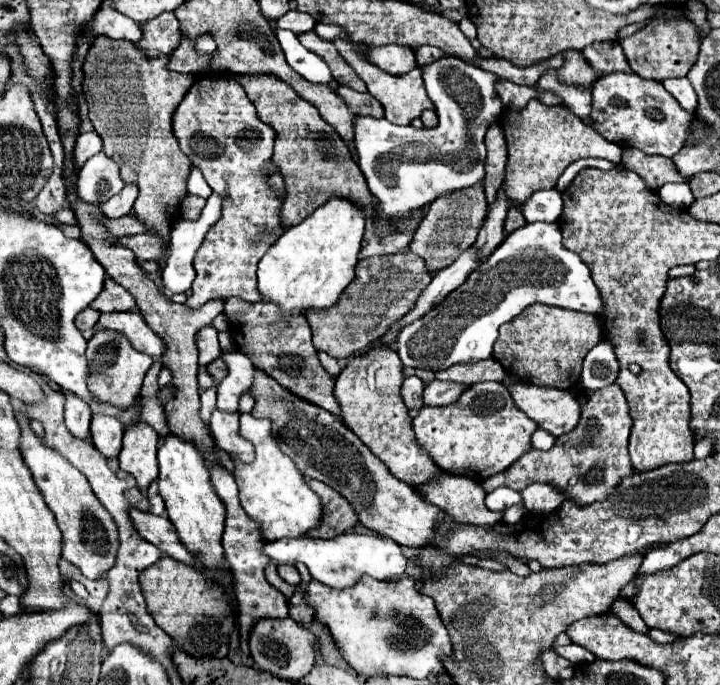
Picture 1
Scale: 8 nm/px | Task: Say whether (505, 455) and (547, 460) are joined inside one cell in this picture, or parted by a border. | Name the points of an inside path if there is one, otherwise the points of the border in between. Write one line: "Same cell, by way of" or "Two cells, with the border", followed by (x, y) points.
Two cells, with the border (480, 481), (508, 469), (519, 457), (522, 457), (532, 448)

